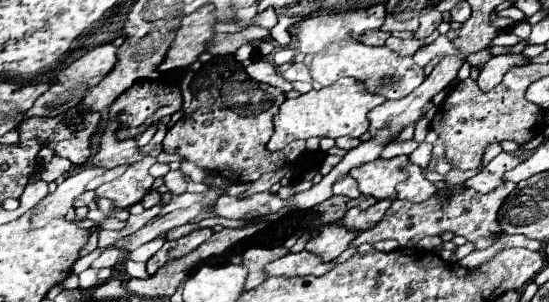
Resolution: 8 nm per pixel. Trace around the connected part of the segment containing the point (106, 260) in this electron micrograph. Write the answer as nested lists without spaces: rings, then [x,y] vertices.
[[[108,247],[106,251],[102,251],[102,255],[92,263],[92,267],[114,267],[116,261],[120,257],[120,251],[116,247]]]

